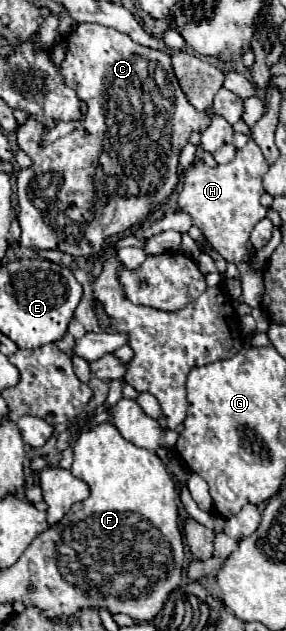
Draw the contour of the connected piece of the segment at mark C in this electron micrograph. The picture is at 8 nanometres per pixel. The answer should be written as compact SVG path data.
M78 23L64 41L66 57L60 65L60 73L64 83L76 91L80 101L86 103L86 119L82 127L46 145L42 145L46 127L36 117L28 115L26 123L18 127L18 147L34 161L32 167L16 173L20 207L18 221L22 227L22 247L58 249L78 259L96 257L112 237L122 235L134 225L142 225L168 203L180 183L180 151L194 129L206 129L210 123L210 111L198 113L192 109L178 85L170 53L166 51L138 45L126 33L94 23Z

